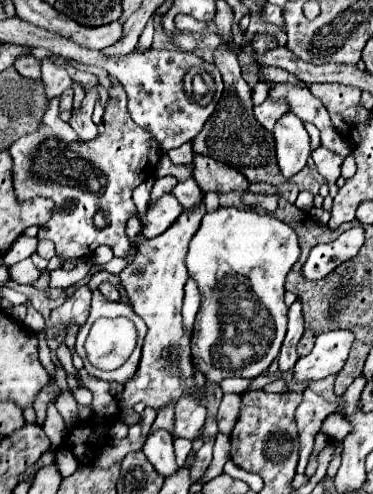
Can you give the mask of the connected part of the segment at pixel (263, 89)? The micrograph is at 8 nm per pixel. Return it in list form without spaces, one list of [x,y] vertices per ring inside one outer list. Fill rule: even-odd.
[[[259,78],[259,82],[253,88],[253,104],[261,104],[267,98],[267,92],[269,92],[267,90],[267,80]]]

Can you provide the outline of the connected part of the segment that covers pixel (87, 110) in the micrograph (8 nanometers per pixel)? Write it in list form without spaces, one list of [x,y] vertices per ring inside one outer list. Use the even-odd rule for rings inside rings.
[[[87,92],[85,98],[83,98],[83,102],[81,102],[81,108],[71,112],[69,126],[79,134],[79,138],[81,138],[83,142],[85,142],[85,140],[93,140],[93,138],[97,136],[97,126],[95,126],[93,120],[91,120],[93,106],[95,106],[95,94]]]

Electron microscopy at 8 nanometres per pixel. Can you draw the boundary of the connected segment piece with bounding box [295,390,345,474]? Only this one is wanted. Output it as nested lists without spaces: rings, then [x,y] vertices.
[[[313,390],[303,392],[303,402],[297,408],[297,426],[299,426],[299,438],[301,438],[301,450],[299,450],[299,464],[297,472],[303,474],[309,462],[309,456],[313,452],[313,442],[315,434],[321,430],[321,424],[327,416],[335,414],[339,406],[345,402],[341,398],[335,398],[333,402],[317,396]]]

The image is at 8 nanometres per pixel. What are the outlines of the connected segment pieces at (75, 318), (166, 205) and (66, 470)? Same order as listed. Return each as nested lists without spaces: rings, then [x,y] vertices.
[[[81,286],[75,290],[71,298],[65,300],[61,308],[51,312],[51,320],[55,326],[67,326],[69,322],[75,322],[79,326],[85,324],[87,314],[89,314],[89,304],[91,304],[91,290],[87,286]]]
[[[165,194],[147,208],[145,216],[141,216],[141,234],[145,238],[159,236],[169,228],[169,224],[173,224],[173,220],[177,220],[179,212],[183,212],[183,206],[177,202],[177,198],[173,194]]]
[[[61,448],[61,450],[57,452],[55,464],[57,464],[57,470],[59,470],[59,474],[61,474],[63,478],[71,476],[71,474],[75,472],[75,468],[77,468],[77,460],[75,460],[75,456],[71,454],[69,448]]]

